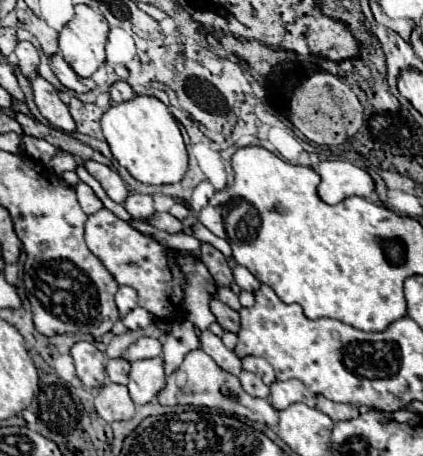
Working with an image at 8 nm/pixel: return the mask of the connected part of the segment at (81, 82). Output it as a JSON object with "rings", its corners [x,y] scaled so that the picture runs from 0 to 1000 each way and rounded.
{"rings":[[[123,118],[123,123],[118,123],[118,149],[123,149],[123,158],[132,162],[132,171],[137,171],[156,193],[165,193],[165,197],[175,197],[175,202],[208,202],[208,197],[217,197],[217,193],[227,189],[217,171],[194,171],[194,167],[184,167],[184,162],[156,140],[156,132],[151,132],[142,118]]]}

